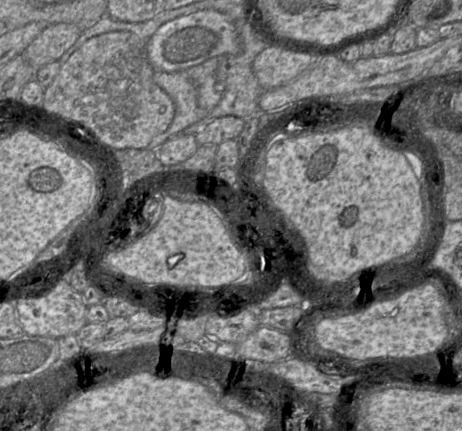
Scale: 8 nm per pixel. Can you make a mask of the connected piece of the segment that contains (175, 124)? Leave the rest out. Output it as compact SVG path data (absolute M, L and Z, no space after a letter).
M213 57L185 70L175 72L155 71L154 81L163 89L175 104L175 115L166 131L156 135L148 144L148 149L157 149L170 136L204 118L220 102L222 93L215 90L219 58Z

